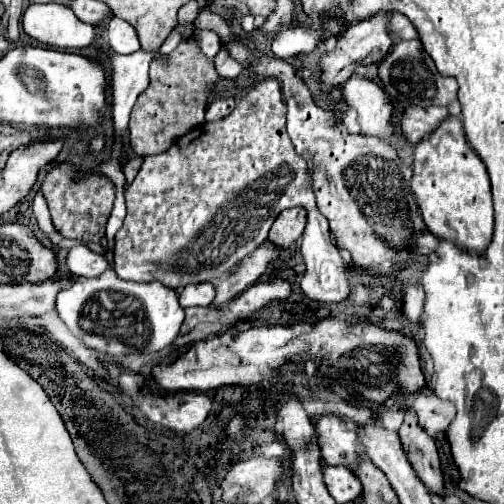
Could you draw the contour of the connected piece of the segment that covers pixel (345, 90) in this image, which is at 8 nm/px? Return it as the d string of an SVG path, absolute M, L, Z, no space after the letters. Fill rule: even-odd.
M349 77L341 85L341 95L345 105L357 113L357 123L363 135L393 135L395 109L377 83L363 77Z

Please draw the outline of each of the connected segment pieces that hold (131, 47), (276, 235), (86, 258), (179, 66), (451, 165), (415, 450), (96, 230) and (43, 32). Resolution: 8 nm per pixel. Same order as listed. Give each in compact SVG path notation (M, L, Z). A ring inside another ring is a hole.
M113 17L107 23L105 37L107 37L109 45L115 49L115 53L125 53L127 55L127 53L135 53L135 51L141 49L135 29L129 23L125 23L125 21L117 19L117 17Z
M303 207L287 209L275 219L269 231L269 241L273 241L279 249L287 249L297 239L301 239L305 223L307 223L307 211Z
M79 245L69 249L67 269L73 277L97 277L107 269L107 261L103 259L103 255L97 255L87 247Z
M193 39L181 41L167 57L153 59L149 69L149 87L139 95L129 119L129 139L133 151L141 157L165 151L169 143L205 122L205 91L217 79L213 63L201 53Z
M449 115L431 135L415 145L411 191L423 213L423 221L433 235L453 239L457 247L465 247L467 251L485 249L493 231L489 175L485 175L481 159L465 147L465 133L461 131L461 119L457 115Z
M405 409L405 421L399 427L399 437L417 477L433 493L443 493L443 475L435 441L417 423L417 413L413 409Z
M59 165L47 173L41 193L47 199L53 225L63 237L101 241L101 237L105 235L105 223L111 215L113 199L115 199L115 187L107 177L89 175L85 179L79 179L77 183L75 169L71 169L69 165Z
M31 3L21 17L23 31L43 45L57 49L81 49L95 41L97 29L75 17L69 7Z

